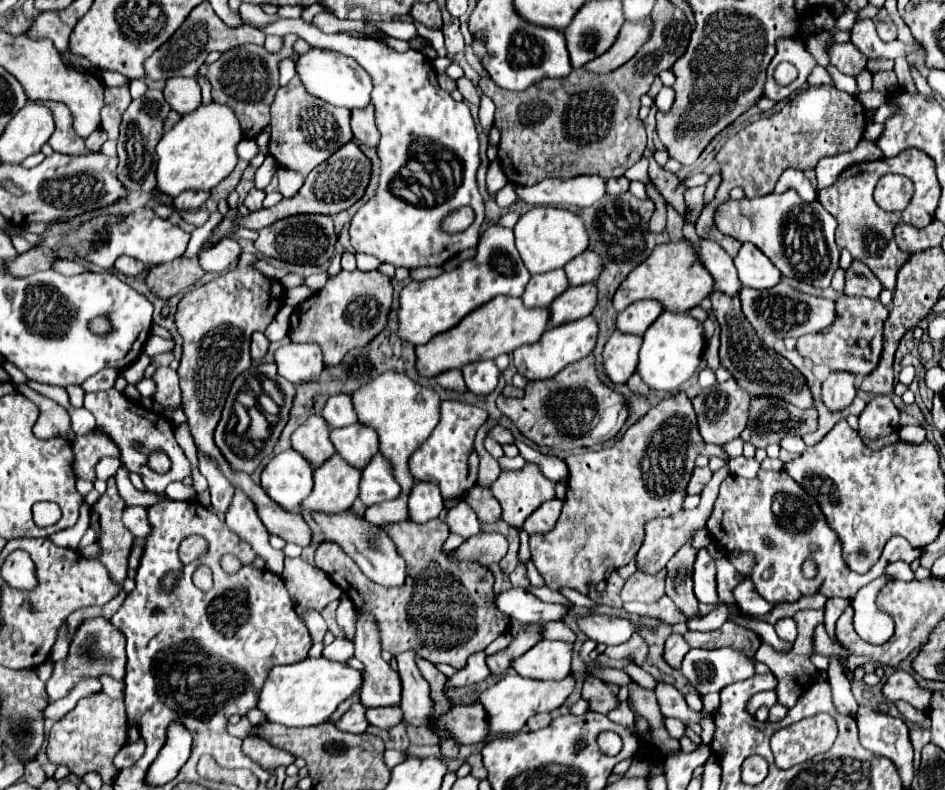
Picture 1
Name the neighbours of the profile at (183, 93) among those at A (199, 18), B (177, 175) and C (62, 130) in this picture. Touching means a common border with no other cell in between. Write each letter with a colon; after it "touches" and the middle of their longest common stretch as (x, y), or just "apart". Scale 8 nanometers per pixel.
A: touches (179, 75)
B: touches (191, 111)
C: apart

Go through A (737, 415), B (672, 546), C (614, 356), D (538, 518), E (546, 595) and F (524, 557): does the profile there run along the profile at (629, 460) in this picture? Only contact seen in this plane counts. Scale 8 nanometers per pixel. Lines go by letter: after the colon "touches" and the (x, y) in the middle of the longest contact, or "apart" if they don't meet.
A: touches (698, 429)
B: touches (649, 521)
C: apart
D: touches (555, 522)
E: touches (551, 588)
F: touches (529, 547)

